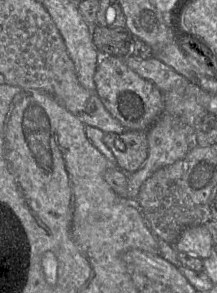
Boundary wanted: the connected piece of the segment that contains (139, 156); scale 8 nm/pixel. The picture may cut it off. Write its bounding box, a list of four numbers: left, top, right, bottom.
[103,131,148,174]

